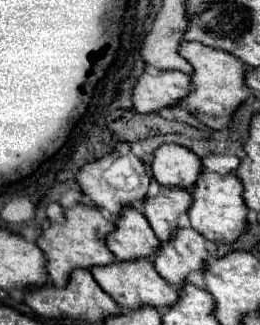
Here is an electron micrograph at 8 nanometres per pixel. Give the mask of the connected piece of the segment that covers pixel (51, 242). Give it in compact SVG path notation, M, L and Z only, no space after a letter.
M76 204L66 208L66 224L56 224L44 230L44 236L38 240L38 246L46 252L48 258L48 272L54 286L62 288L68 284L72 270L76 268L94 268L94 266L108 266L116 262L116 256L106 248L106 236L116 230L114 220L102 216L100 210L88 208L84 204Z

